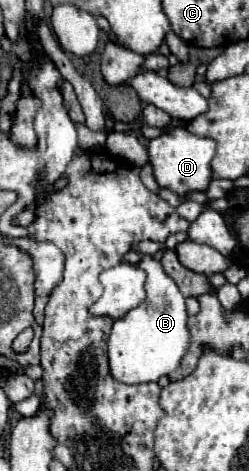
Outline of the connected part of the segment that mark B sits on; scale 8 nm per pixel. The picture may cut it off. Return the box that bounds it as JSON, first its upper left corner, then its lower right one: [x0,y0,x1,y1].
[108,255,190,385]

